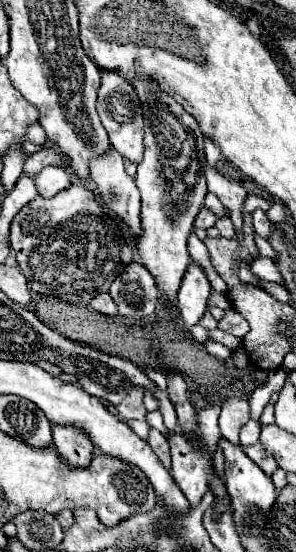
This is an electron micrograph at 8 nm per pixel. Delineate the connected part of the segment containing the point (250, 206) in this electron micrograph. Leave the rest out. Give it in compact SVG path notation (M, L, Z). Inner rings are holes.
M248 195L248 199L244 201L244 213L252 213L256 209L262 209L262 211L268 211L270 209L270 201L262 199L262 197L256 197L256 195Z

